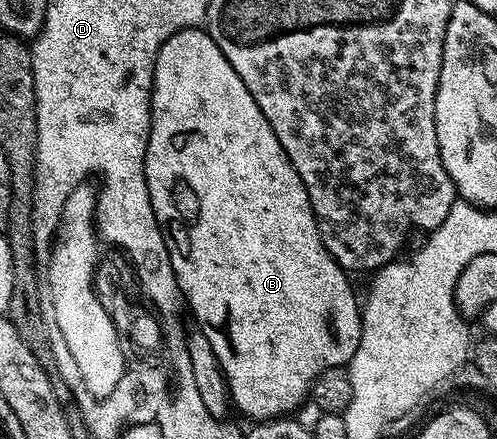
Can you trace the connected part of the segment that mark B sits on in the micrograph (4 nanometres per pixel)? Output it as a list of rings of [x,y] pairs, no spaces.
[[[200,27],[185,28],[169,36],[162,44],[157,55],[157,65],[153,75],[153,98],[149,118],[149,145],[145,151],[145,187],[148,207],[153,209],[157,225],[165,239],[165,245],[171,258],[171,266],[175,270],[180,295],[184,303],[189,303],[193,316],[197,319],[196,327],[211,342],[211,350],[215,350],[215,358],[219,358],[221,372],[228,385],[228,395],[234,409],[243,415],[250,416],[250,421],[264,422],[288,417],[296,413],[298,408],[311,396],[313,379],[323,370],[340,368],[348,365],[355,354],[361,337],[361,308],[359,296],[353,293],[349,285],[350,273],[335,262],[333,255],[323,246],[323,238],[319,234],[317,219],[309,201],[307,190],[295,170],[295,166],[287,158],[283,146],[279,146],[279,138],[275,138],[275,130],[263,118],[263,110],[251,98],[247,86],[235,74],[231,62],[215,46],[208,31]]]

